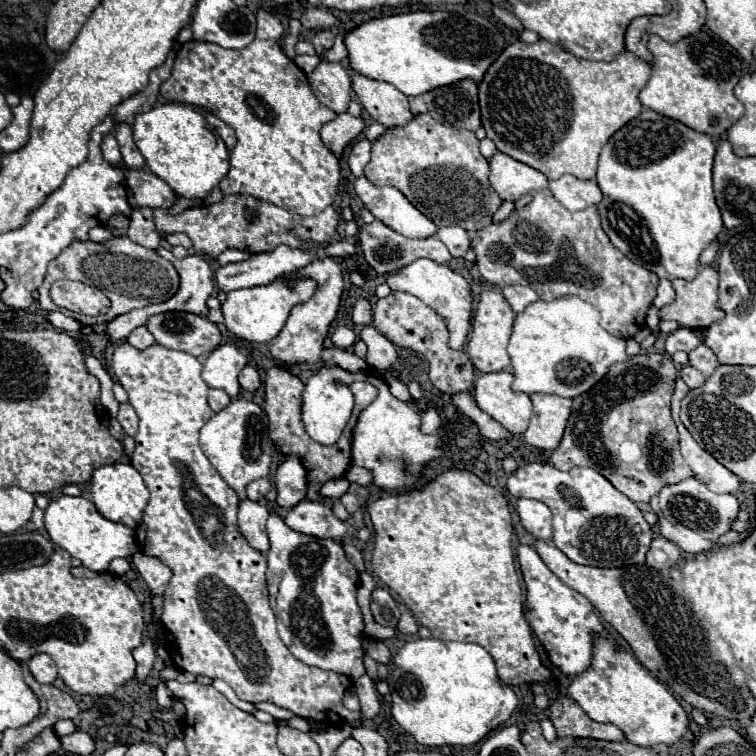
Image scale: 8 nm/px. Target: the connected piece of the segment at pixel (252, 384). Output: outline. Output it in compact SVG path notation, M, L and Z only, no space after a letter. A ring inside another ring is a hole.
M245 366L239 374L239 384L241 388L245 390L257 390L261 386L261 378L259 378L259 372L253 368L253 366Z

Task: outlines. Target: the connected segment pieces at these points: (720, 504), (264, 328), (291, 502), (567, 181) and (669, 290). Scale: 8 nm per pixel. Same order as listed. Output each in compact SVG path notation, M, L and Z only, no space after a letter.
M685 478L677 484L663 486L661 492L651 498L649 506L657 514L661 536L675 542L689 554L711 550L717 538L731 528L731 522L737 518L739 510L739 502L733 494L715 494L695 478Z
M297 276L293 280L279 278L267 286L233 290L227 294L227 300L221 306L223 316L225 316L225 326L231 334L235 334L247 342L271 342L281 332L281 328L285 326L291 308L307 302L315 294L315 290L317 290L317 282L309 276Z
M287 456L277 468L277 504L281 508L293 508L305 498L307 472L295 456Z
M571 174L551 180L549 190L571 212L577 212L577 210L583 210L589 206L597 206L603 200L601 188L595 180L581 180Z
M661 280L659 288L657 288L657 298L653 300L653 306L663 308L663 306L671 304L673 300L675 300L675 292L673 292L673 286L671 286L671 280Z

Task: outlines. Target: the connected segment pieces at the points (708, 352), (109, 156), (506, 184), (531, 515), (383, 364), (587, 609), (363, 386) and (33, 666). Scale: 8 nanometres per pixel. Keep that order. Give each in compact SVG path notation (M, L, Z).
M699 344L693 352L689 352L689 364L699 372L703 372L705 376L709 376L719 366L719 360L707 344Z
M107 134L107 136L103 138L101 150L103 150L105 160L109 160L109 164L121 164L121 152L119 152L119 144L117 144L117 140L115 140L115 136L113 136L113 134Z
M495 152L493 158L489 160L489 164L491 164L489 182L501 200L515 202L523 194L545 188L549 182L547 176L541 174L539 170L535 170L529 164L519 162L503 152Z
M521 498L517 502L517 514L521 518L521 524L527 532L531 532L535 538L549 542L553 538L553 516L547 504L531 498Z
M365 326L359 334L359 338L367 344L367 358L365 362L373 370L383 370L389 368L397 360L397 350L395 346L373 326Z
M521 544L517 548L517 558L519 558L519 566L521 566L521 572L525 578L525 586L527 586L527 608L529 610L527 610L525 618L527 618L529 626L535 630L537 638L545 646L551 662L555 666L559 666L563 674L567 674L567 676L581 674L591 664L591 648L593 648L591 634L593 632L607 634L601 618L597 618L591 602L583 594L579 594L573 588L569 588L567 584L563 584L547 568L547 564L541 560L541 556L535 552L533 546Z
M353 382L351 390L355 394L355 404L371 404L377 396L377 388L373 388L369 382Z
M35 654L29 662L29 670L41 684L53 684L57 678L57 666L47 654Z

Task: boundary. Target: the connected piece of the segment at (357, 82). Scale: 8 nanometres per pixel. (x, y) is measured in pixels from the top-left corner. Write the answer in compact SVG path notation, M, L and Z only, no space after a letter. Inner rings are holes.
M353 74L353 90L367 114L379 124L393 128L405 126L409 120L413 120L407 96L393 84Z

